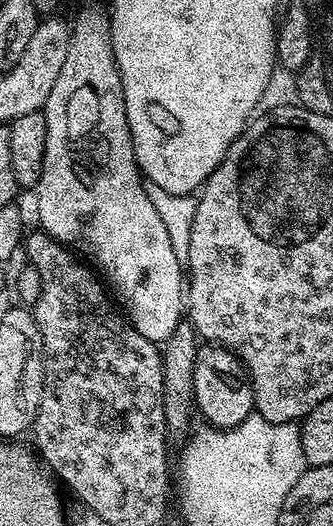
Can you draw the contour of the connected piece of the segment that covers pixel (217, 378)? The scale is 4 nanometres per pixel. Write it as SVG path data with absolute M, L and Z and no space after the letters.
M203 343L198 346L195 378L192 383L194 408L203 412L208 426L216 429L232 429L246 417L252 416L255 396L243 362L231 352L230 348L218 343Z

